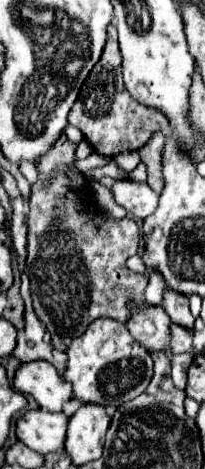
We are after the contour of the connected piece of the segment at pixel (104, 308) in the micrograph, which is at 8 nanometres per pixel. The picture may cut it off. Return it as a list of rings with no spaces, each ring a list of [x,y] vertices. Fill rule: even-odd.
[[[65,133],[53,143],[53,147],[39,157],[37,181],[31,185],[31,211],[29,211],[29,235],[27,235],[27,263],[25,271],[31,279],[33,309],[41,323],[53,337],[53,347],[65,351],[75,337],[79,337],[91,321],[97,317],[111,317],[117,321],[127,321],[127,297],[139,297],[143,301],[143,289],[147,287],[147,277],[127,269],[125,261],[137,253],[139,227],[133,219],[113,219],[101,211],[97,199],[91,191],[91,181],[73,167],[77,145],[71,143]],[[57,167],[67,167],[65,173],[53,175]]]

